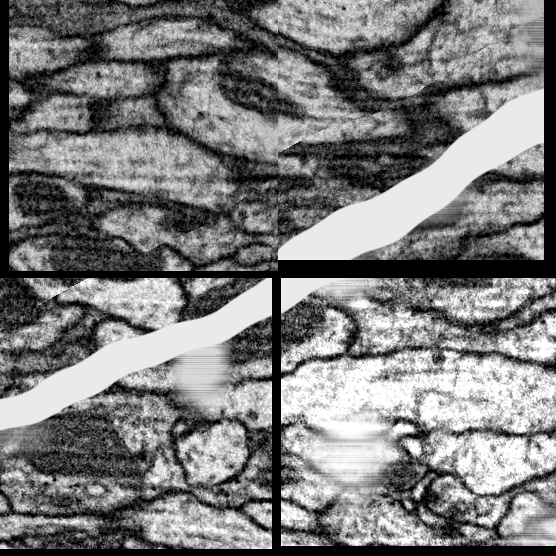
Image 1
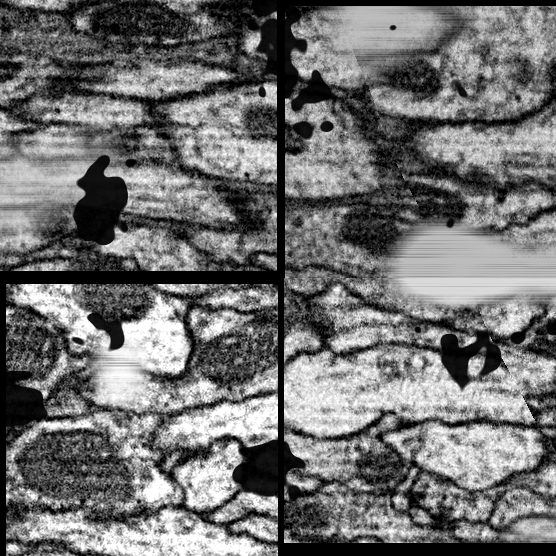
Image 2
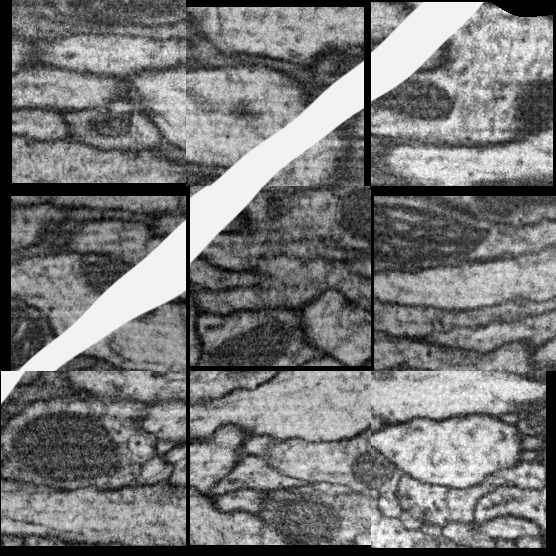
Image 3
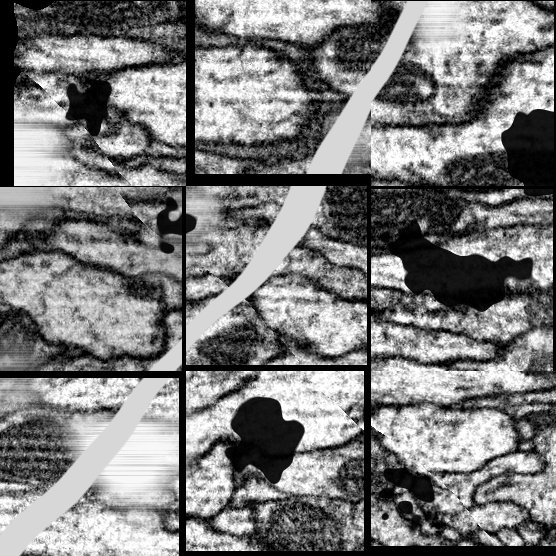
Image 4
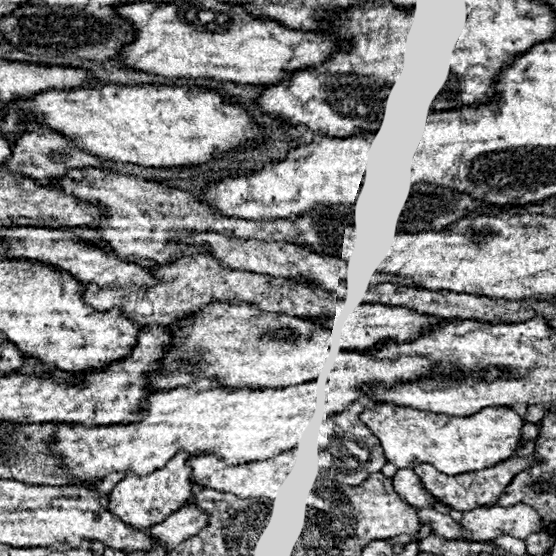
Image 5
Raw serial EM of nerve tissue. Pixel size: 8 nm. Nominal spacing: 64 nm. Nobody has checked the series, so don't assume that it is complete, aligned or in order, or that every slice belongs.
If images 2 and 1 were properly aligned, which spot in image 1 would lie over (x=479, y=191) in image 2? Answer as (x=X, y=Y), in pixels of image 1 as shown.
(x=486, y=192)

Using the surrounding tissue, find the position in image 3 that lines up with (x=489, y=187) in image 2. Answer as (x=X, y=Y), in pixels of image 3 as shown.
(x=503, y=217)

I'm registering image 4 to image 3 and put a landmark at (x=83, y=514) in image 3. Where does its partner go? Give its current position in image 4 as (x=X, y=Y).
(x=81, y=533)

